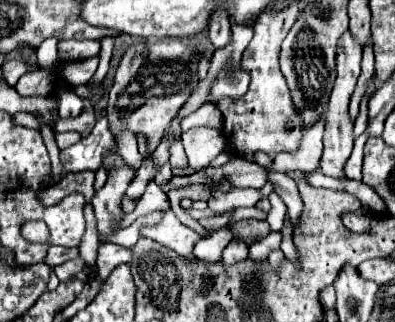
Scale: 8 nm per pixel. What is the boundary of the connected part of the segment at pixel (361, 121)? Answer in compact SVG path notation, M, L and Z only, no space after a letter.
M369 95L369 97L364 97L360 103L359 114L355 119L355 127L353 132L354 138L357 138L361 134L363 134L367 128L367 121L368 121L367 107L370 97L371 95Z

